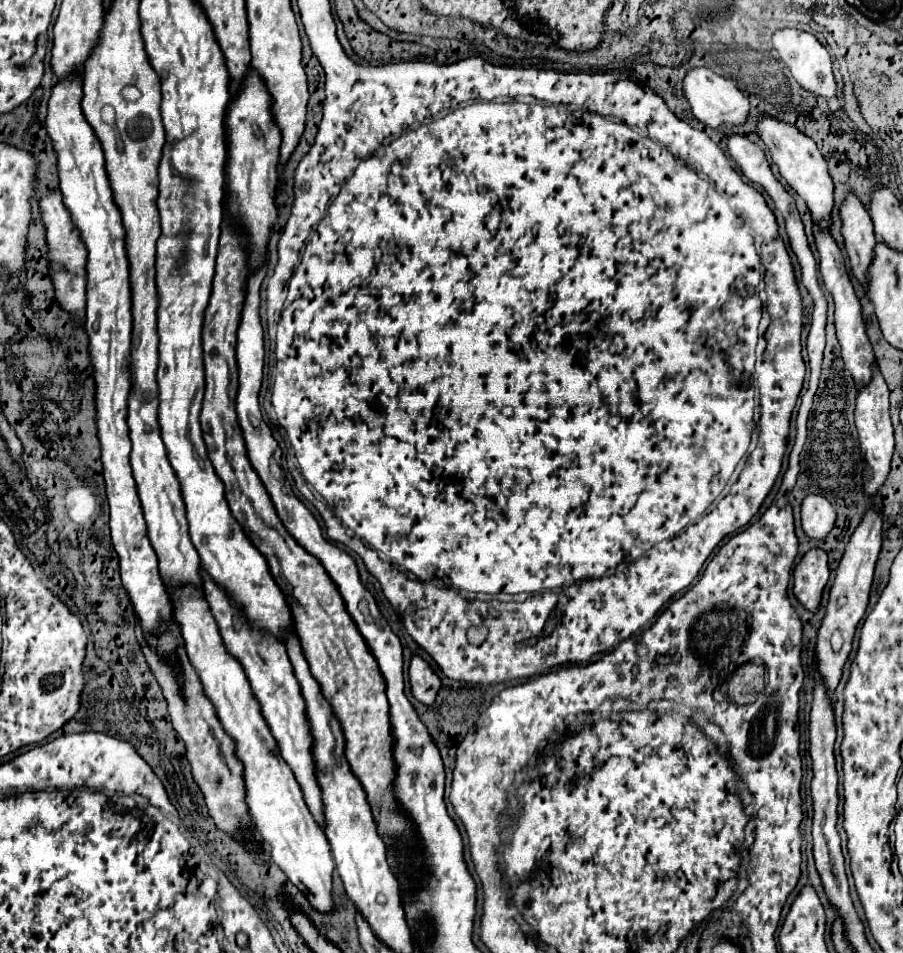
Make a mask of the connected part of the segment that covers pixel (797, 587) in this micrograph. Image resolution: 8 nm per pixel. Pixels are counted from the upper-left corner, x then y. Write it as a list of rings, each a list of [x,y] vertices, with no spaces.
[[[814,547],[794,567],[794,595],[810,611],[816,611],[822,589],[828,583],[828,553],[822,547]]]

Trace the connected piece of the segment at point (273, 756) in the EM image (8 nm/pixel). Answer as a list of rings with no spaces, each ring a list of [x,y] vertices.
[[[180,593],[180,597],[172,597],[172,601],[174,617],[182,625],[182,637],[186,641],[188,659],[196,669],[204,693],[212,701],[224,731],[236,743],[236,757],[244,767],[246,805],[256,825],[256,833],[268,845],[272,861],[288,875],[288,879],[300,891],[306,893],[310,903],[320,911],[332,909],[334,857],[330,843],[322,827],[310,815],[292,769],[284,763],[278,753],[278,745],[270,735],[270,729],[260,713],[260,705],[252,695],[242,665],[230,653],[226,653],[226,647],[218,633],[218,625],[202,593]]]

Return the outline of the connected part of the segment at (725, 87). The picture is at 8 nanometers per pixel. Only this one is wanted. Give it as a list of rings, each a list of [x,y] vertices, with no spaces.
[[[706,67],[690,69],[686,73],[686,77],[684,77],[682,89],[684,89],[684,95],[686,95],[688,103],[690,103],[690,107],[692,107],[692,115],[698,121],[702,121],[702,123],[706,123],[706,125],[710,125],[714,129],[718,129],[722,123],[728,123],[728,125],[742,123],[746,119],[746,115],[748,115],[750,103],[742,95],[742,91],[736,87],[736,83],[726,79],[726,77],[722,77],[722,75],[712,73]]]

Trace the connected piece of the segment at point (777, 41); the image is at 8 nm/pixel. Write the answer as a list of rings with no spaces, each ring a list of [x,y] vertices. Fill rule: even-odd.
[[[784,27],[774,31],[772,35],[772,45],[780,55],[780,61],[790,69],[792,77],[808,91],[822,95],[822,97],[834,97],[836,95],[836,81],[832,75],[832,61],[828,51],[820,45],[820,41],[810,35],[810,33],[802,33],[794,27]]]

